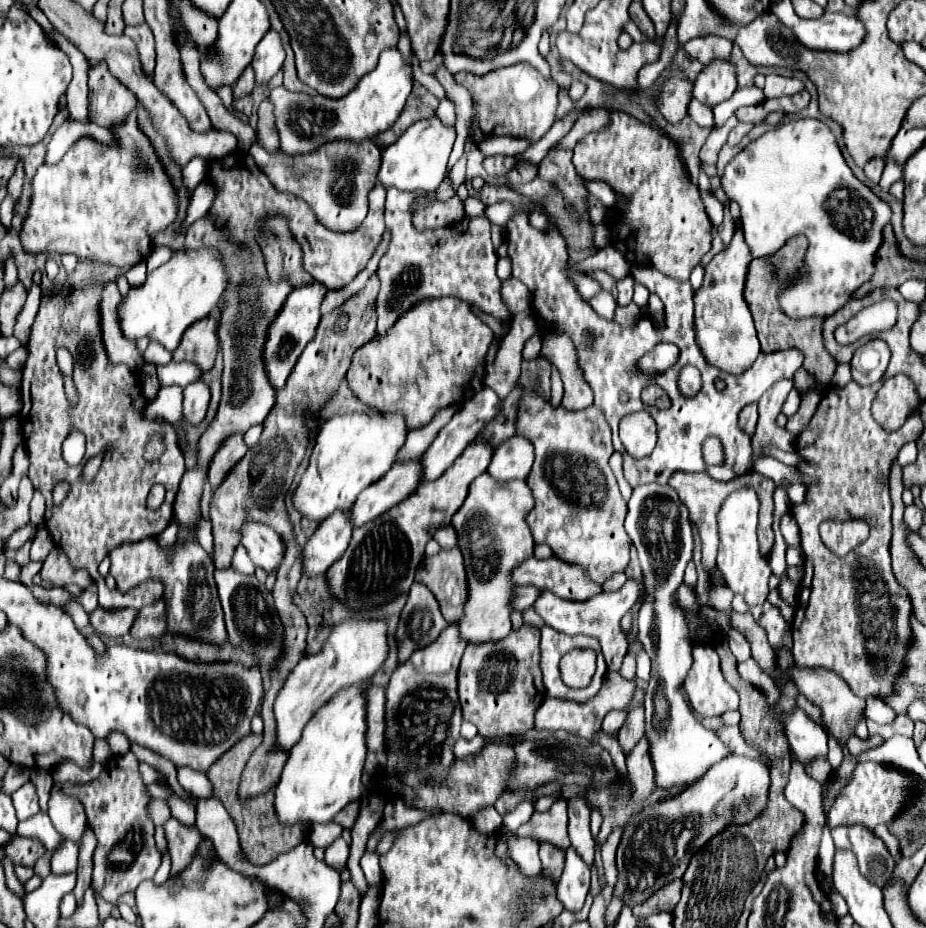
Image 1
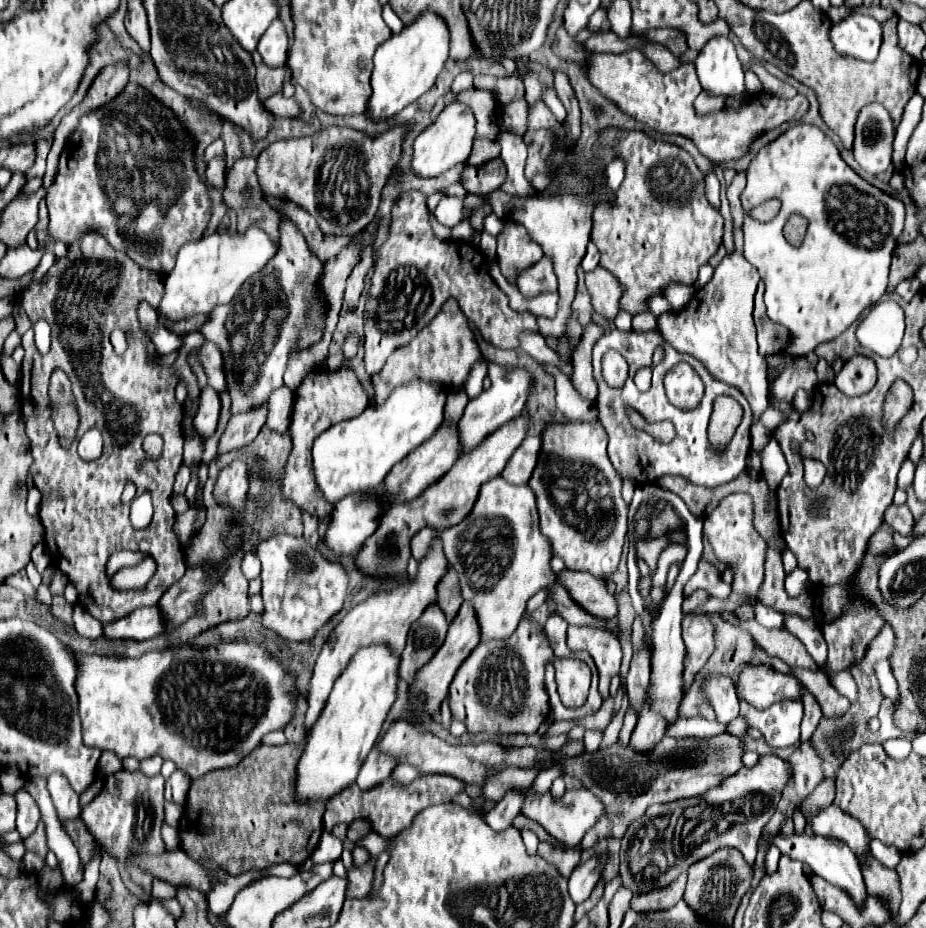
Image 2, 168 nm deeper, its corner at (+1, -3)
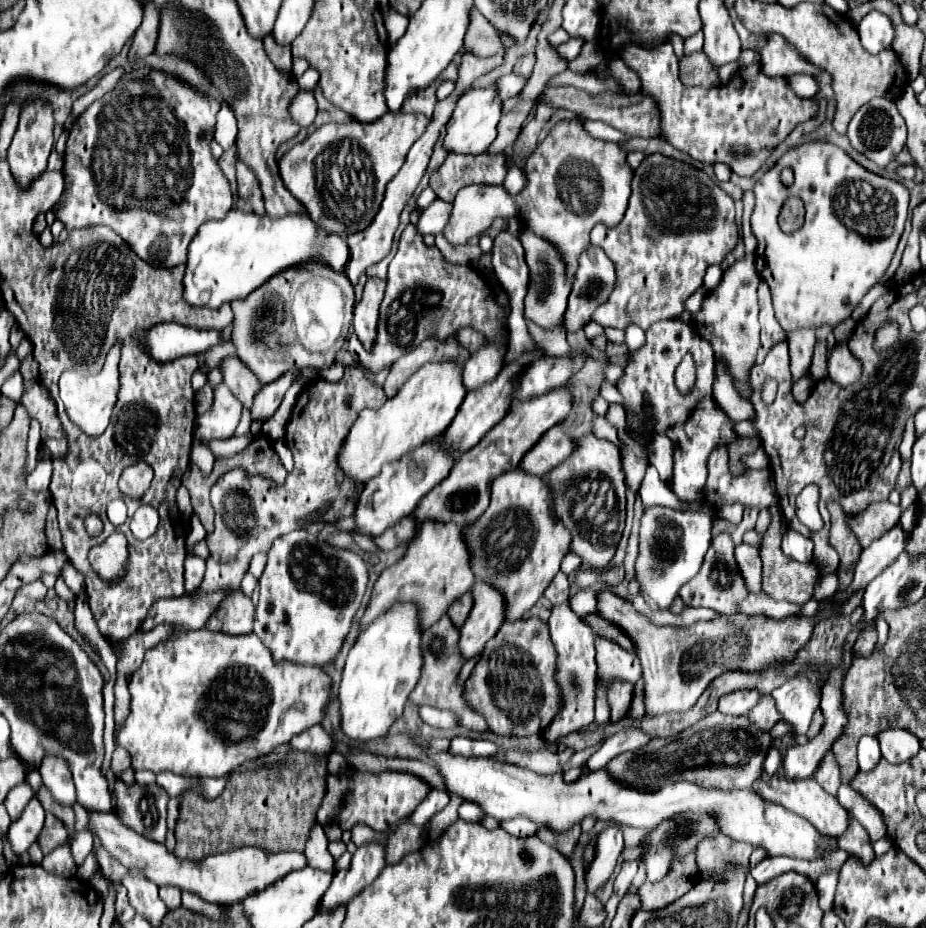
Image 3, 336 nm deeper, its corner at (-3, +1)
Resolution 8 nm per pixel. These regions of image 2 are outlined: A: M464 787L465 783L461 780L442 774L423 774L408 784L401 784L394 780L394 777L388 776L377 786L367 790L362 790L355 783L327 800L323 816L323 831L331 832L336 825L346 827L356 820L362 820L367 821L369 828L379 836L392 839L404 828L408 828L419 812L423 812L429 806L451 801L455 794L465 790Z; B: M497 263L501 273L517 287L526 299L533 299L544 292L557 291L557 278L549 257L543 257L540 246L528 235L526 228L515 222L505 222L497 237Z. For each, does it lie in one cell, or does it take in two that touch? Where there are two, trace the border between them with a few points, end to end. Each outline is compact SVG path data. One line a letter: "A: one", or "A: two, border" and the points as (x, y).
A: one
B: two, border (542, 256), (529, 266), (523, 268), (516, 275), (514, 279), (515, 284)

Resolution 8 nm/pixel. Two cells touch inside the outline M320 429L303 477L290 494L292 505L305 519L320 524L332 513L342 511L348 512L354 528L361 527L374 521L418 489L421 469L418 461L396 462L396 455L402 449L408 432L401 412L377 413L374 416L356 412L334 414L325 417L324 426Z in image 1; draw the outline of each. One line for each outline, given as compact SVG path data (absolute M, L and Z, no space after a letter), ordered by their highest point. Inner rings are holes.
M356 412L334 414L325 417L324 426L320 429L303 477L290 494L297 512L318 524L332 513L350 511L359 493L388 473L408 432L401 412L377 413L374 416Z
M418 461L394 462L381 479L363 489L348 511L354 528L374 521L418 489L420 465Z

